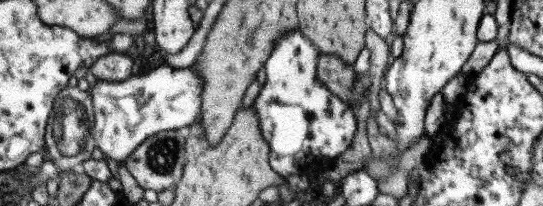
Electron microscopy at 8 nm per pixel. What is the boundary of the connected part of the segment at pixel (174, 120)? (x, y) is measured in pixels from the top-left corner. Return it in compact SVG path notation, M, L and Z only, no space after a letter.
M163 64L142 76L131 76L121 82L97 80L90 89L91 101L94 107L94 123L90 129L96 147L99 147L107 159L125 162L130 153L148 137L159 131L179 130L191 126L198 120L202 106L202 89L204 79L192 66L174 68Z

